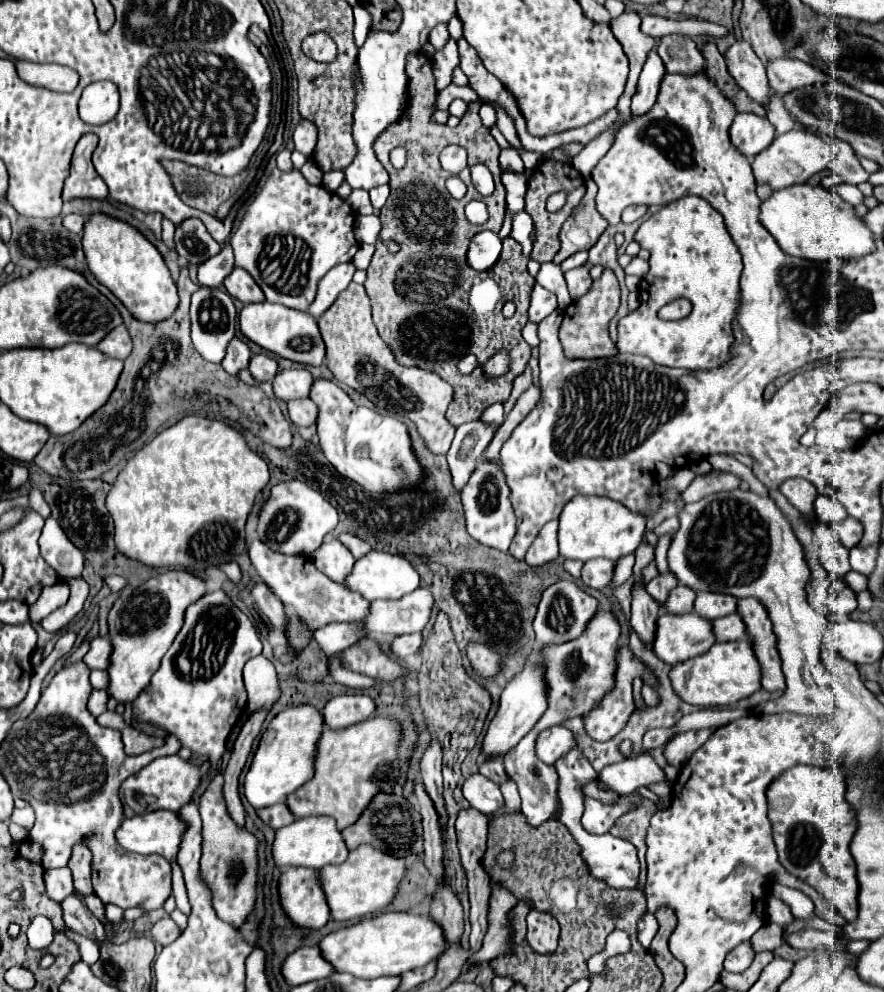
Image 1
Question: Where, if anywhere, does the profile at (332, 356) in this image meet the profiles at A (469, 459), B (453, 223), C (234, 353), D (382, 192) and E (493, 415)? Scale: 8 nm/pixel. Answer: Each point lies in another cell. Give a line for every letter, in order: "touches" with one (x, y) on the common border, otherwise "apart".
A: touches (452, 441)
B: touches (406, 365)
C: apart
D: apart
E: apart

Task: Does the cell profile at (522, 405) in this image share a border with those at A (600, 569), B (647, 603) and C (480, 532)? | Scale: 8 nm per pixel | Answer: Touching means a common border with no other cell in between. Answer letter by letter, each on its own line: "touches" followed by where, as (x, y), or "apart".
A: apart
B: apart
C: touches (490, 459)

